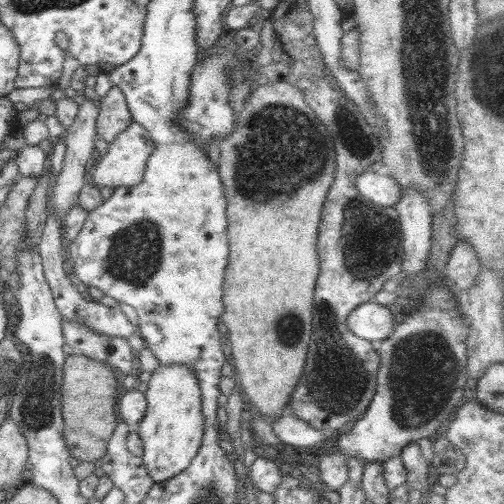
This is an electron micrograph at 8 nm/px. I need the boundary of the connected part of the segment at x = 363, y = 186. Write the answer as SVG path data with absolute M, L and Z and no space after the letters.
M373 170L364 171L357 178L356 188L367 200L380 207L395 207L402 193L401 186L394 177Z

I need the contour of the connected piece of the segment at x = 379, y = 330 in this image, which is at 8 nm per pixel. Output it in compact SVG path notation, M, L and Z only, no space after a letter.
M372 300L354 308L347 316L347 325L356 336L377 344L392 334L399 318L395 308Z

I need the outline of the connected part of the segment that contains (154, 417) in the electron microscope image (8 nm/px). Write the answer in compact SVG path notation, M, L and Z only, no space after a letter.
M178 363L159 365L147 384L146 413L136 427L136 432L144 446L141 458L146 472L154 484L160 484L184 472L200 449L204 437L201 386L193 368Z

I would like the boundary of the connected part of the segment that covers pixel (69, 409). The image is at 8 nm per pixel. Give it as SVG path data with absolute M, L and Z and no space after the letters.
M71 354L63 366L62 386L61 412L66 448L78 462L96 463L105 455L117 424L114 414L117 382L113 368L92 357Z

